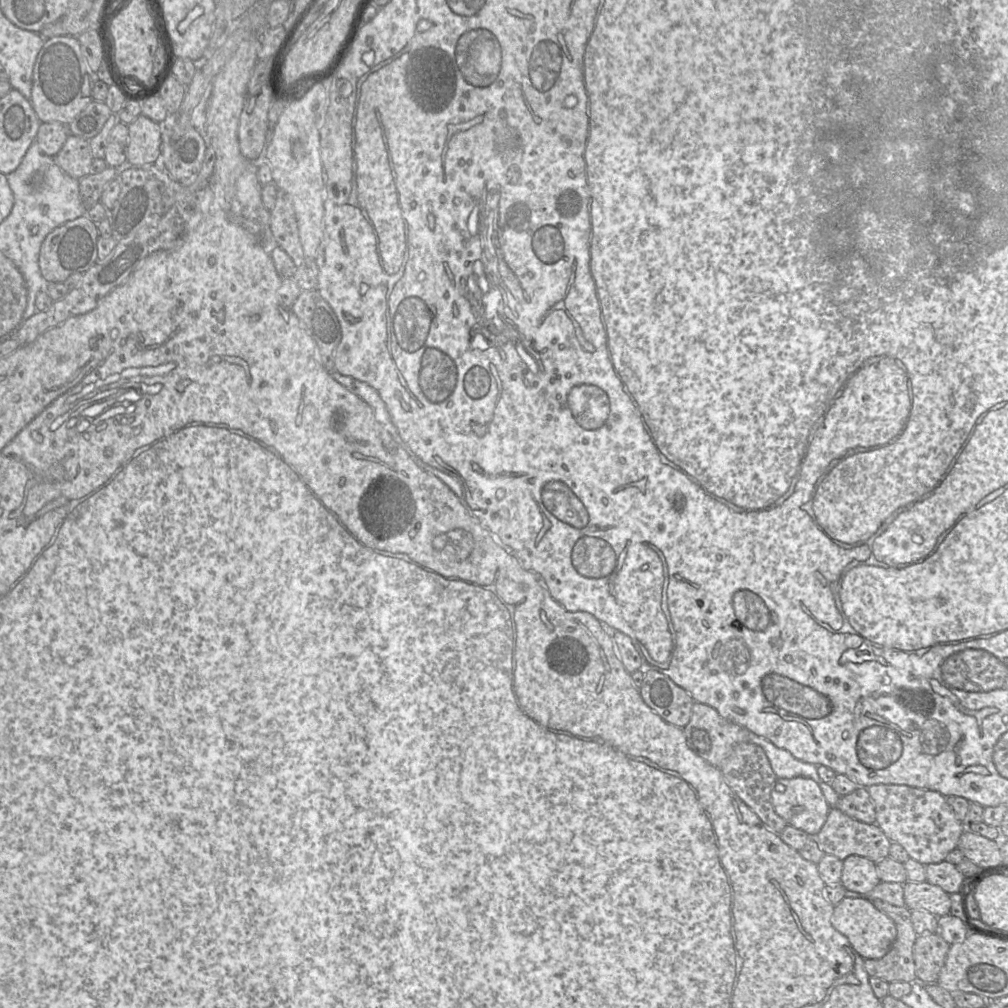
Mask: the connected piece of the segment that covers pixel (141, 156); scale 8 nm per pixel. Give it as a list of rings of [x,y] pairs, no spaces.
[[[139,115],[129,128],[127,163],[142,167],[160,163],[163,142],[163,124]]]

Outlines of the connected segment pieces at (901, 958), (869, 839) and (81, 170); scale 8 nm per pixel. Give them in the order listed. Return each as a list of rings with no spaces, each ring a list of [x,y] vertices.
[[[872,900],[873,906],[891,918],[896,926],[896,938],[885,956],[864,960],[864,970],[869,977],[887,983],[915,981],[912,949],[917,938],[910,919],[910,909],[897,907],[882,900]]]
[[[836,807],[830,808],[825,824],[820,832],[812,839],[816,839],[818,845],[825,854],[834,855],[842,861],[850,855],[858,855],[877,863],[878,861],[889,856],[889,848],[891,845],[891,840],[876,823],[861,822]]]
[[[70,134],[53,158],[66,174],[77,180],[91,173],[93,156],[89,140],[79,136]]]

